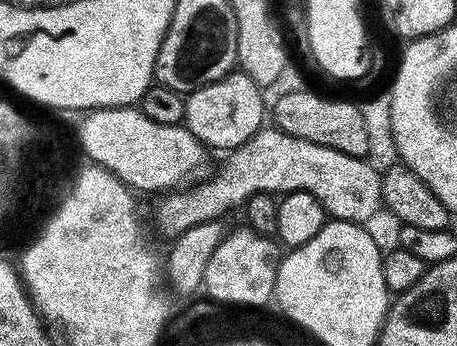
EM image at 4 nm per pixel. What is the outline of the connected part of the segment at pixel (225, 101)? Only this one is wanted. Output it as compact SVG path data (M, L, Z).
M240 71L228 73L210 85L199 87L188 94L185 100L185 128L199 139L202 145L213 149L232 151L238 149L251 135L255 135L263 128L261 121L267 117L267 103L261 98L262 86L256 85L247 74Z

